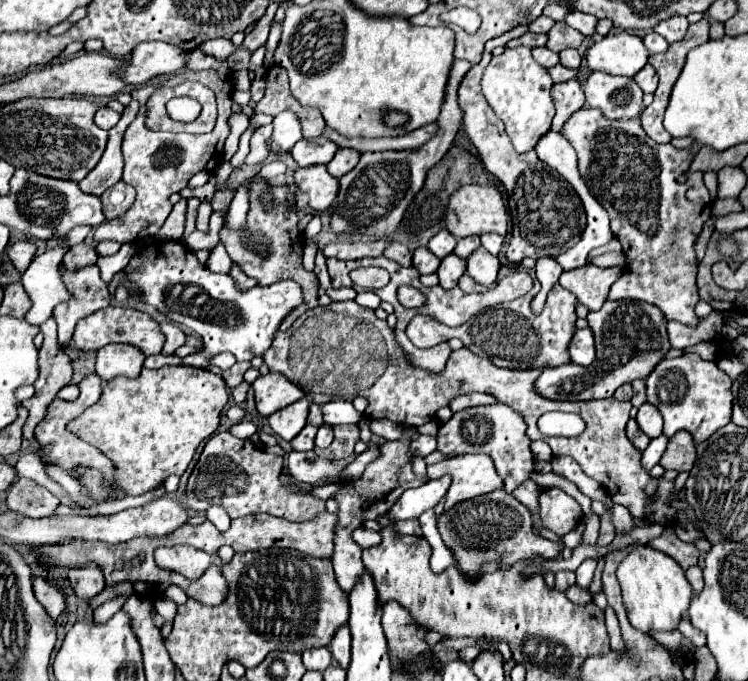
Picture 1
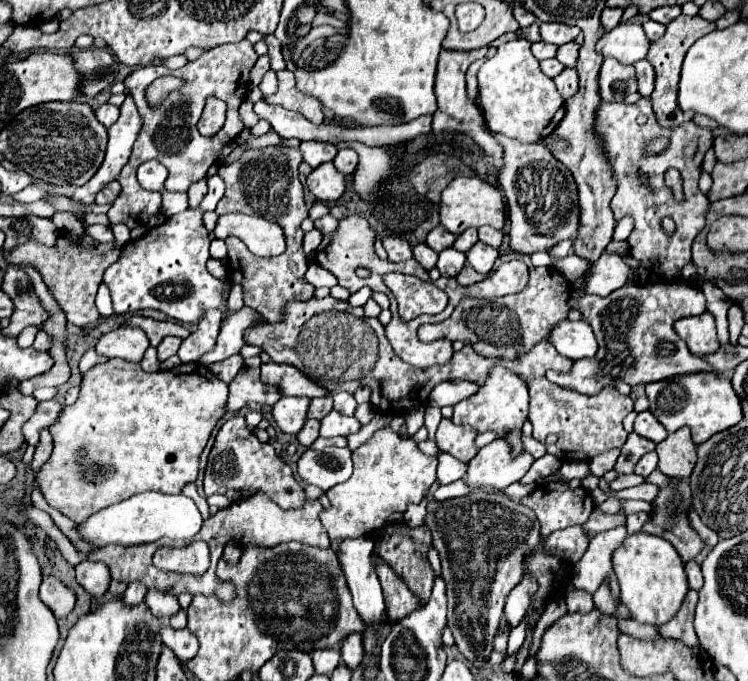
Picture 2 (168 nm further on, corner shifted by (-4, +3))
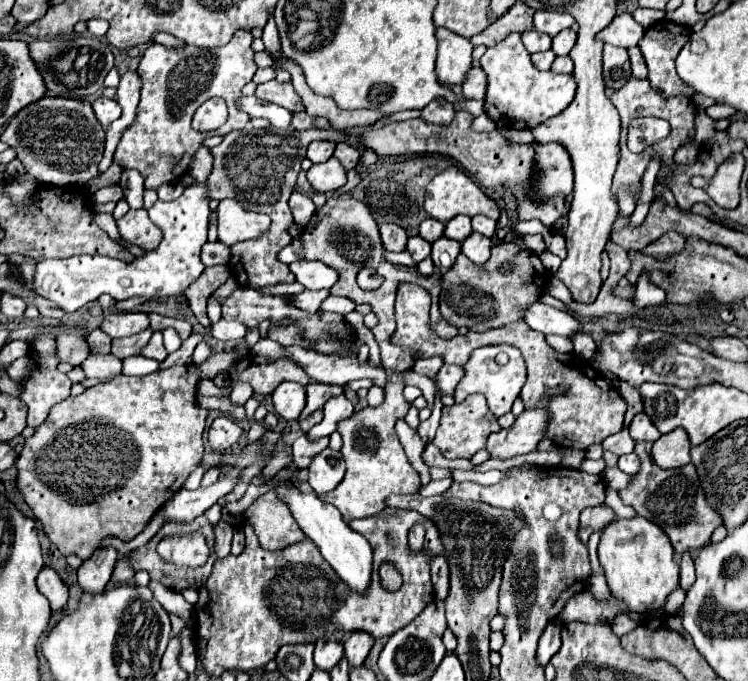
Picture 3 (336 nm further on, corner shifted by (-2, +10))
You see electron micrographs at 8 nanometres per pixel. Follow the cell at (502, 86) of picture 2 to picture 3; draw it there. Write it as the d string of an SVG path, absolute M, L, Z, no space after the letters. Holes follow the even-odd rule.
M508 34L500 44L486 50L480 58L482 70L488 76L488 92L484 100L484 110L492 122L504 128L516 130L532 130L546 122L552 116L558 116L572 100L576 92L576 84L572 76L540 72L530 62L530 52L524 48L520 34Z

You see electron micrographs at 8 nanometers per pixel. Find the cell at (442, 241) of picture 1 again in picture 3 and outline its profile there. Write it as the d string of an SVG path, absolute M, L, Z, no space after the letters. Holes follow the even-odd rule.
M426 218L422 224L420 224L420 236L426 240L426 242L436 242L440 236L444 236L444 224L434 220L434 218Z

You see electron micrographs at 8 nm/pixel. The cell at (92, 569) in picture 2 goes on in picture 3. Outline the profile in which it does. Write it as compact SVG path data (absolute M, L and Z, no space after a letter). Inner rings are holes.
M108 546L108 548L98 548L88 560L82 562L78 568L78 584L84 592L98 594L106 588L110 574L114 570L114 564L118 560L118 552Z

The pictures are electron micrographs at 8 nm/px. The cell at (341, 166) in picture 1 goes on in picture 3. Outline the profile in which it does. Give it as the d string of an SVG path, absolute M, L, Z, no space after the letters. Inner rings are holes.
M340 142L336 146L336 150L334 150L334 156L340 160L340 164L346 170L352 170L352 168L356 168L356 164L360 160L360 150L354 148L354 146L350 146L348 142Z

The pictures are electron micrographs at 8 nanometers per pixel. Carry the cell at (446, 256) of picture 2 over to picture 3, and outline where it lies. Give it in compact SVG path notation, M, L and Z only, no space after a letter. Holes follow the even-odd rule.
M440 238L432 244L432 254L430 258L434 260L434 268L436 272L444 274L452 268L456 256L460 254L460 242L454 242L450 238Z

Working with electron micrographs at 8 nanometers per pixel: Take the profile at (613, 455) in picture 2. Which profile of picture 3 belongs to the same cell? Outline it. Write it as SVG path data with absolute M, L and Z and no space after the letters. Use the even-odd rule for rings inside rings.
M624 428L624 430L608 436L608 438L602 442L602 448L614 452L616 456L622 456L622 454L632 452L632 450L634 450L634 440L632 440L632 436L630 436L630 428Z

